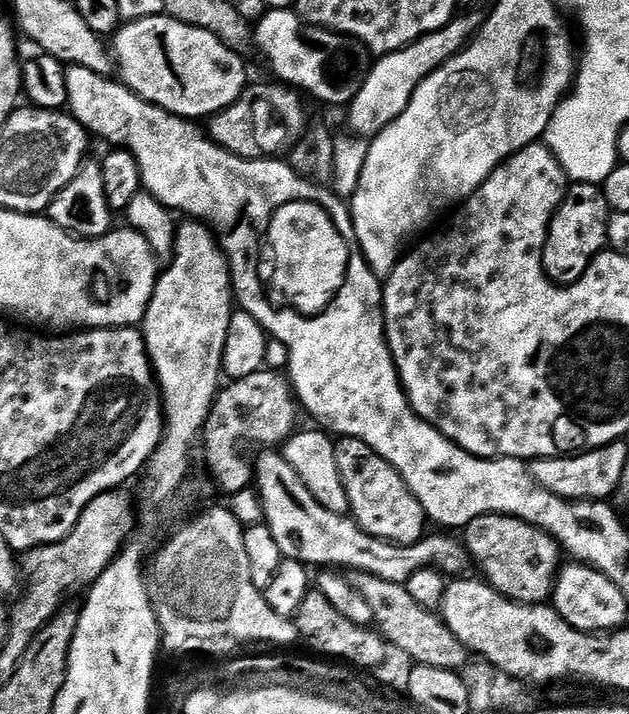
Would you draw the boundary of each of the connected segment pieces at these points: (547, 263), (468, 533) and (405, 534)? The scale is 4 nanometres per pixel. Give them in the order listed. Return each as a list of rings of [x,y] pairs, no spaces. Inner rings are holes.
[[[569,183],[564,201],[552,215],[544,243],[544,273],[553,284],[567,286],[578,282],[582,274],[586,274],[593,258],[609,247],[608,219],[612,213],[601,185]]]
[[[479,516],[463,529],[466,551],[481,568],[483,579],[507,600],[518,604],[543,604],[551,597],[562,567],[562,548],[555,537],[517,516]]]
[[[349,436],[336,440],[336,458],[338,470],[342,474],[342,482],[346,486],[350,515],[362,530],[366,530],[366,534],[377,536],[378,539],[386,540],[389,544],[397,546],[417,544],[419,540],[424,539],[426,517],[422,506],[415,494],[408,489],[404,479],[398,474],[398,470],[394,466],[390,466],[390,462],[386,462],[377,452],[370,450],[370,446],[366,446],[366,442]]]

